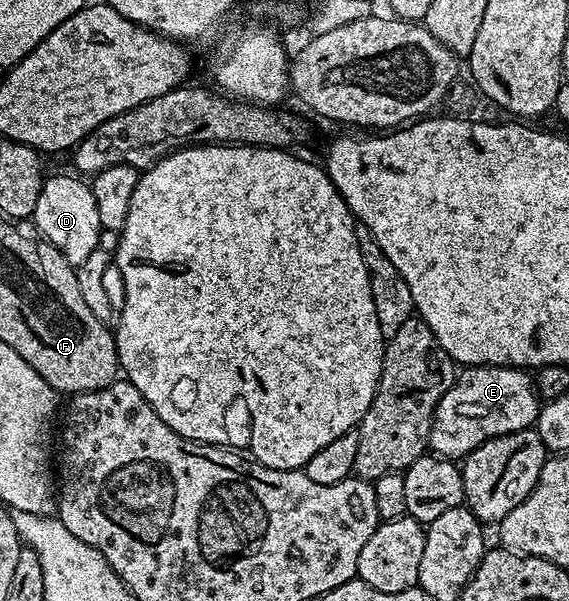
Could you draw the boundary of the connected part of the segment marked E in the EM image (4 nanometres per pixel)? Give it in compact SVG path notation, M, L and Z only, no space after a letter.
M496 364L464 367L456 375L454 384L443 395L433 414L430 451L444 458L466 458L474 448L481 446L487 440L497 438L501 434L513 434L517 430L532 427L539 413L540 403L541 397L535 390L534 379L522 368L506 368Z

